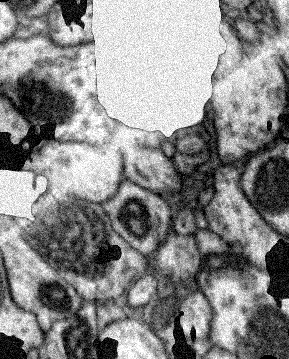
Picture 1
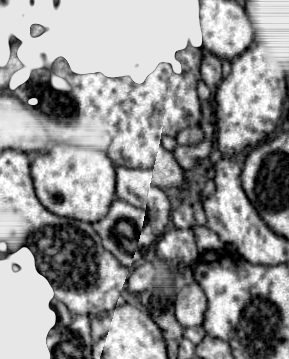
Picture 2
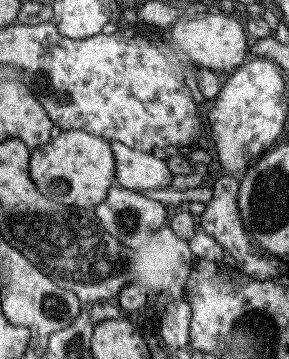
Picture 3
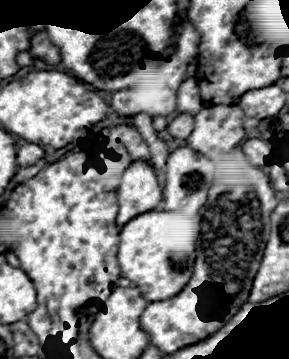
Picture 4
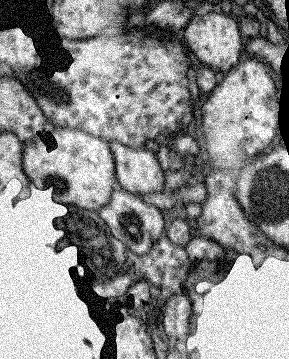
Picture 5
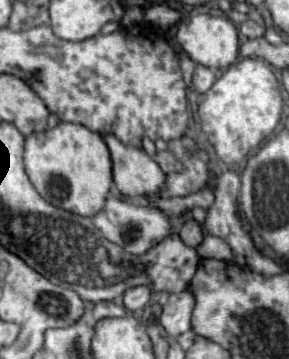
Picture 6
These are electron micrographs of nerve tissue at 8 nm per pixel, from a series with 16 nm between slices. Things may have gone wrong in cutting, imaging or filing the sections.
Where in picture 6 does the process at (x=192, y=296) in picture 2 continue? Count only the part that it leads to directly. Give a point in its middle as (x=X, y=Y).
(x=175, y=315)

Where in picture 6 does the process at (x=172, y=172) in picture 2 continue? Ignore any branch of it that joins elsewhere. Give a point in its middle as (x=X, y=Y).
(x=134, y=170)

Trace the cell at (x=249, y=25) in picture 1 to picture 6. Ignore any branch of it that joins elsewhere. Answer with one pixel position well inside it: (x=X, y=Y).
(x=251, y=30)

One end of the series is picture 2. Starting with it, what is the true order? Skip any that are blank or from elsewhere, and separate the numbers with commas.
2, 1, 5, 3, 4, 6

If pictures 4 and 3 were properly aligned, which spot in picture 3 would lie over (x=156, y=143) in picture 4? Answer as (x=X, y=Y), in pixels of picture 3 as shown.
(x=178, y=198)

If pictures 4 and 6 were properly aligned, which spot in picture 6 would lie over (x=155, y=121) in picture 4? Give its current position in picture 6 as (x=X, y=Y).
(x=203, y=210)

